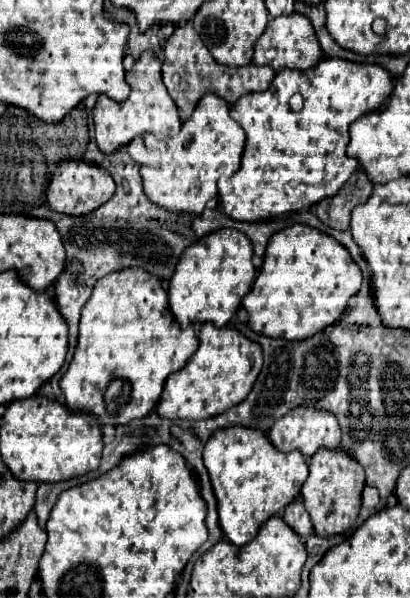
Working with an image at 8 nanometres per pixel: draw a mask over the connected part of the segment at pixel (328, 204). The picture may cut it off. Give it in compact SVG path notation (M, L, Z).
M362 169L356 171L336 197L330 197L330 199L324 199L318 203L318 207L316 207L318 219L332 229L346 231L350 227L352 209L356 205L362 205L364 201L368 201L368 197L372 195L372 189L374 187L368 181L368 175Z

